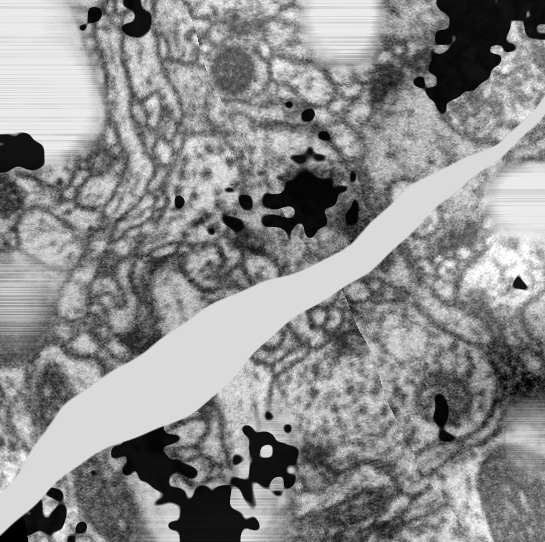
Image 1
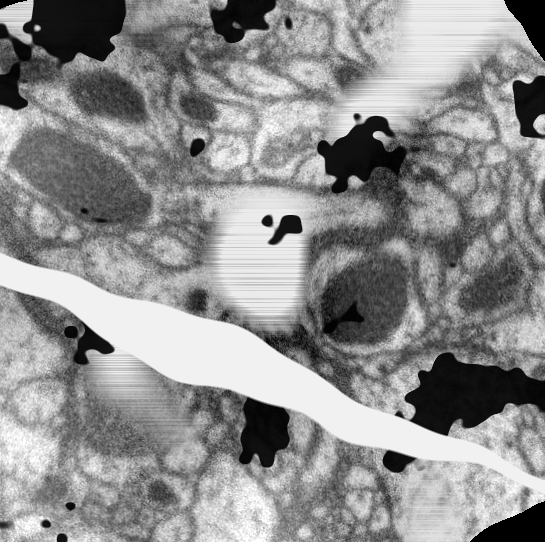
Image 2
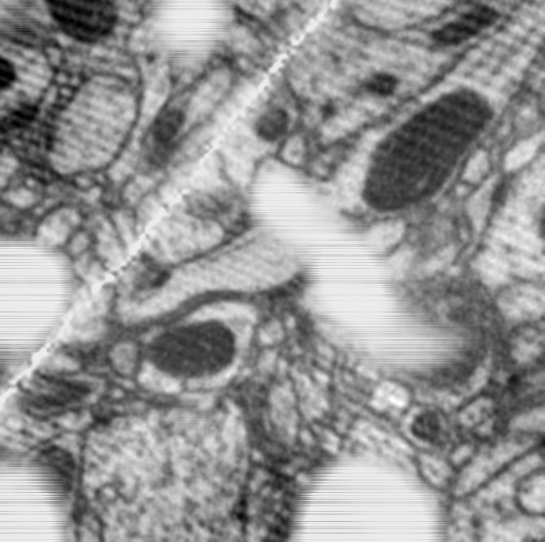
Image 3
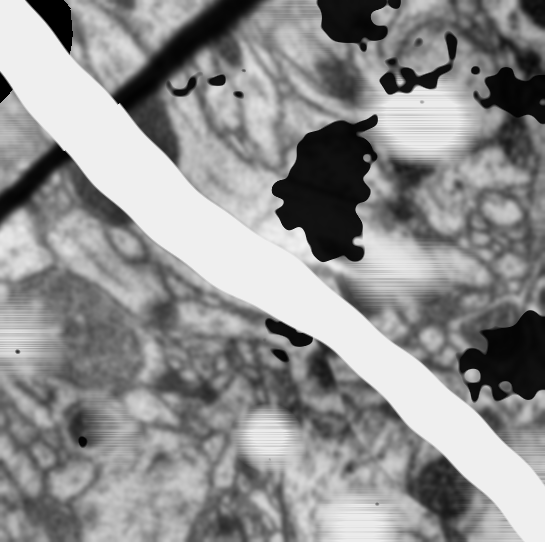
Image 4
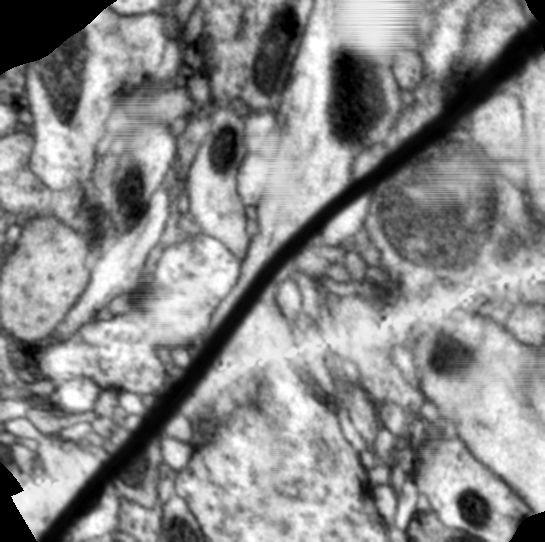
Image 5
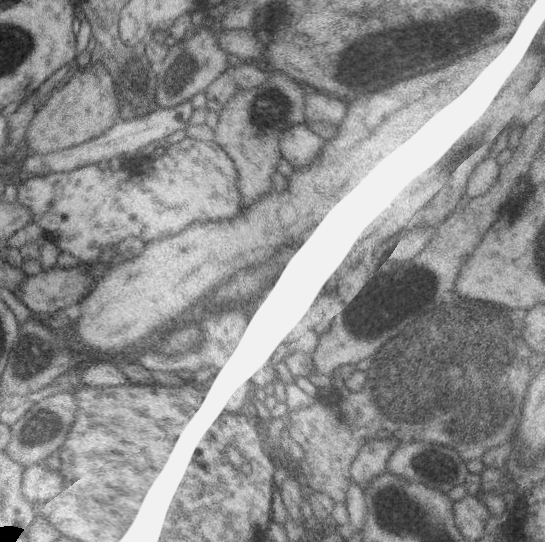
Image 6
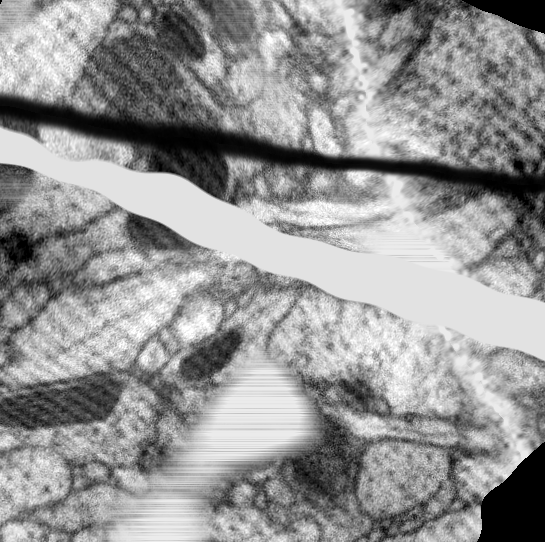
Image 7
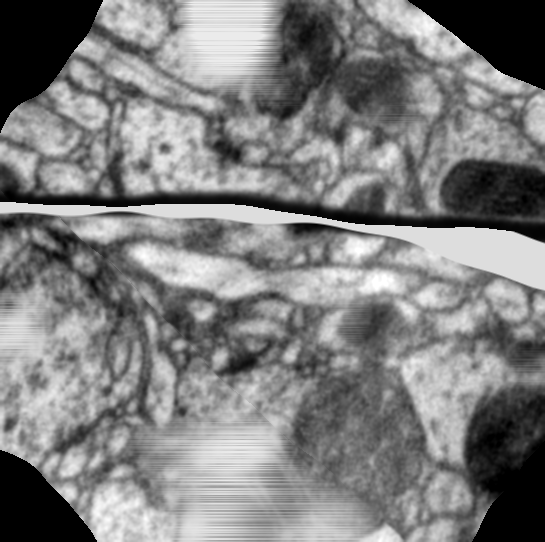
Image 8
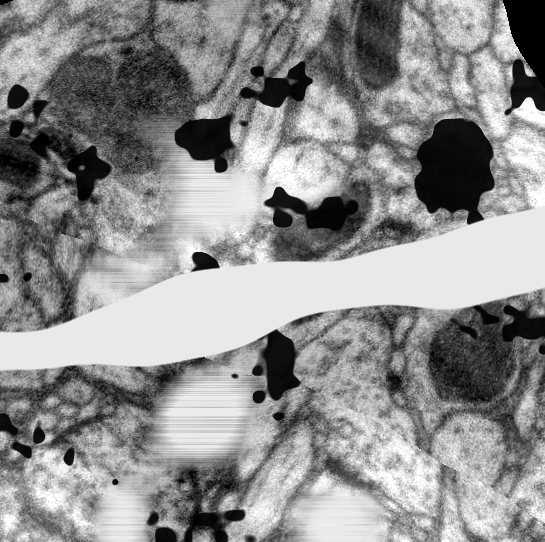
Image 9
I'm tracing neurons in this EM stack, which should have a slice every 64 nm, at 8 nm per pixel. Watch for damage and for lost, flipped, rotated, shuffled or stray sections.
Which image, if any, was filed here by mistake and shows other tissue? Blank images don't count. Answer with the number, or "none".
1

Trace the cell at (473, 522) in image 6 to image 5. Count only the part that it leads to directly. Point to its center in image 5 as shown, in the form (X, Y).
(528, 324)

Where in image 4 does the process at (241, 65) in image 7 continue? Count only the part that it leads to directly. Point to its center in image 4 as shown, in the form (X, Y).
(147, 409)

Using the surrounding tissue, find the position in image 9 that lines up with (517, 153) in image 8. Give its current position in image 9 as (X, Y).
(411, 28)

